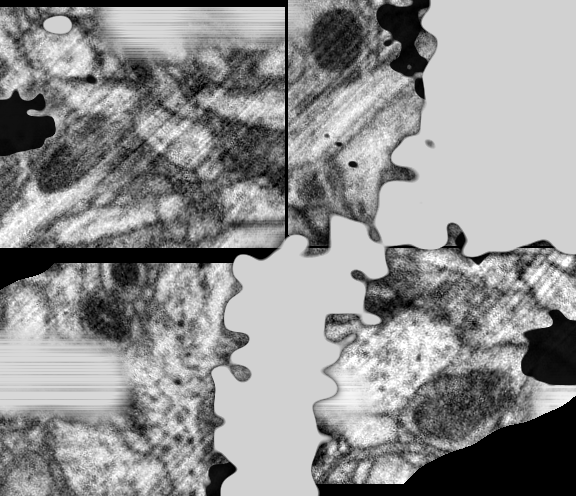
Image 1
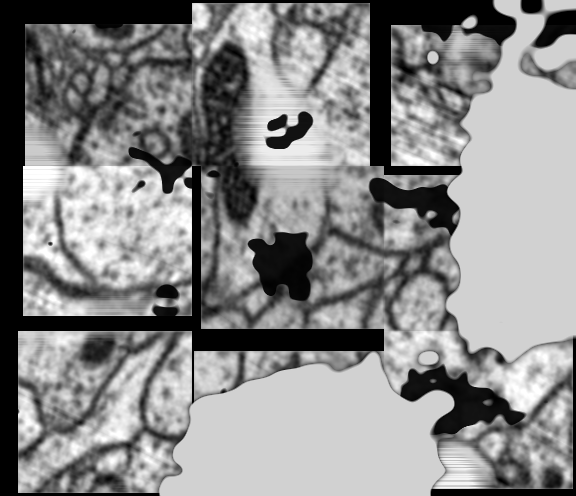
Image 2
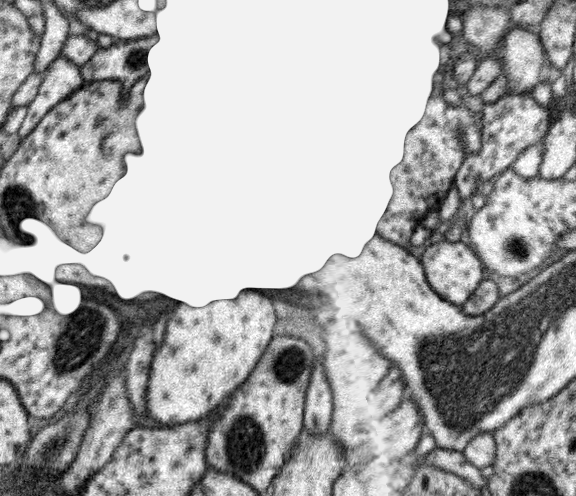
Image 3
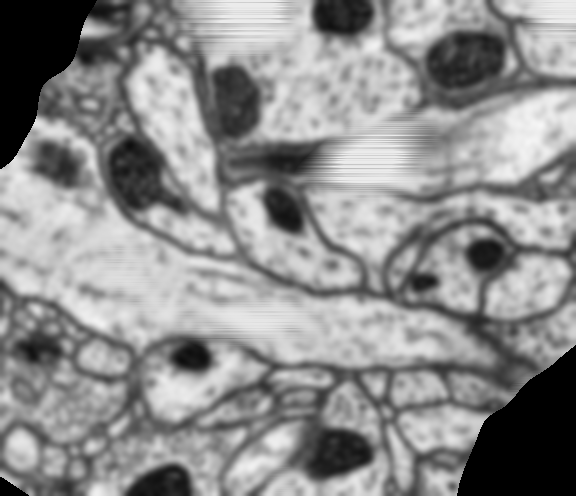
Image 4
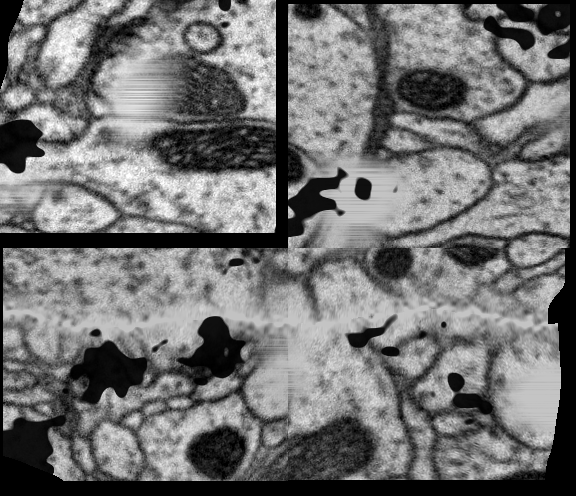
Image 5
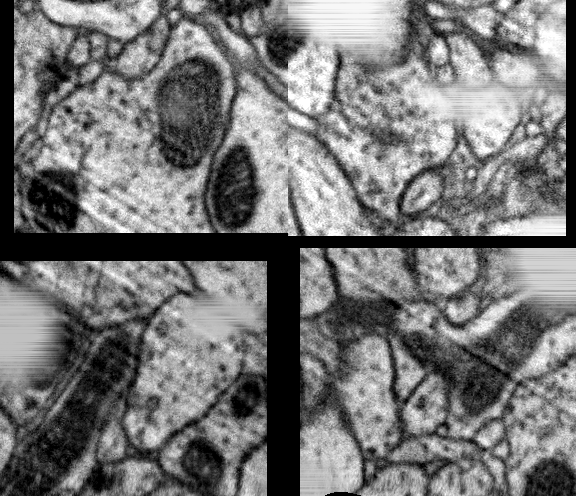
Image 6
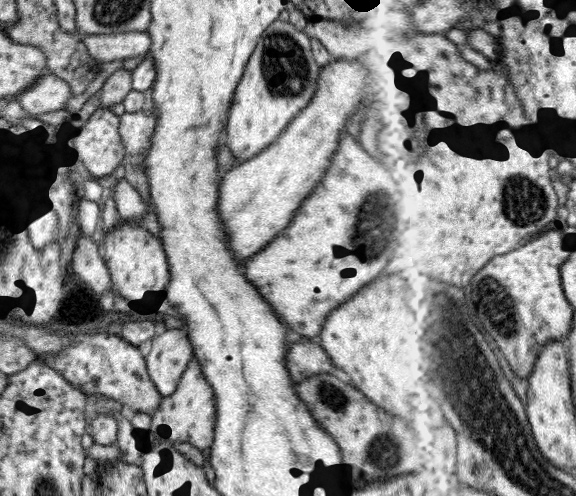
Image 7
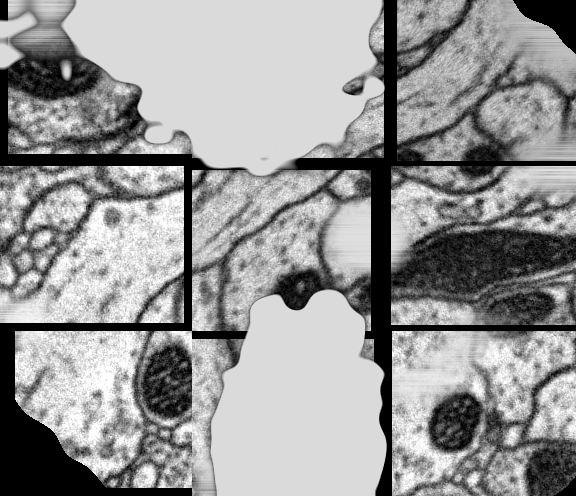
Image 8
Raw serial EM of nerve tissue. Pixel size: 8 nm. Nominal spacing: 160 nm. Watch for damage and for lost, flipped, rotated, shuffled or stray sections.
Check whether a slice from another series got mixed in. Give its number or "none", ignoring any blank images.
1

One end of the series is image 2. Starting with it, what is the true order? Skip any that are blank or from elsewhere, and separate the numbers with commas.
2, 5, 3, 6, 7, 8, 4

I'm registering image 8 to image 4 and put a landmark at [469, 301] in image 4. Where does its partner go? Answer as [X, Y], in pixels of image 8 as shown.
[454, 131]

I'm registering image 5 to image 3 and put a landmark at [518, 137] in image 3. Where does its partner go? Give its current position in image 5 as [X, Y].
[110, 405]

